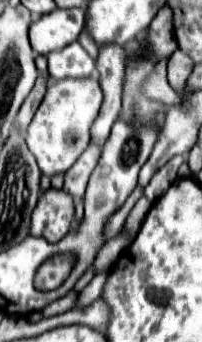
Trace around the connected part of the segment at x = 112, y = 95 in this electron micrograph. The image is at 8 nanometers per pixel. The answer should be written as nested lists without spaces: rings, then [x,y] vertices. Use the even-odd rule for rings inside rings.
[[[107,44],[99,48],[97,78],[103,90],[103,106],[91,128],[91,142],[105,144],[113,122],[119,118],[121,92],[125,80],[125,50],[119,44]]]

